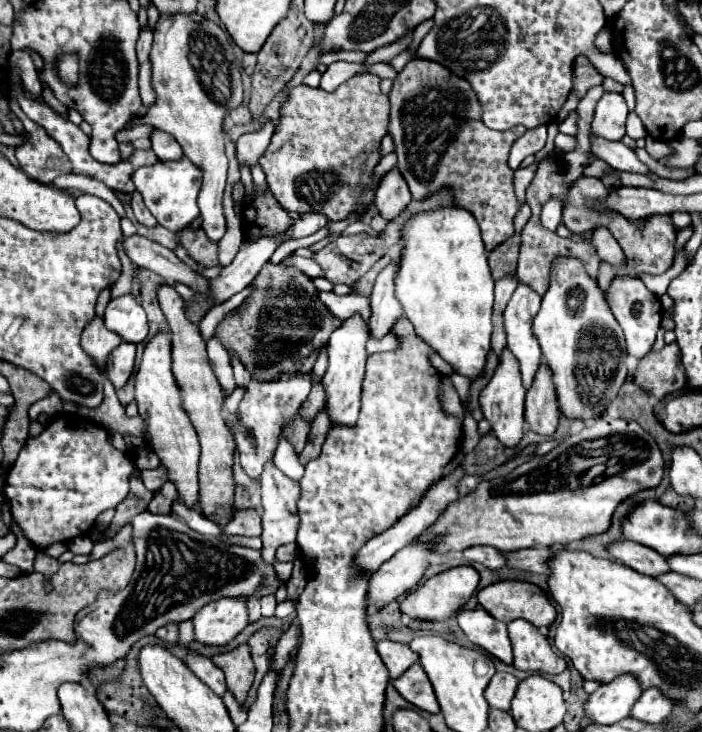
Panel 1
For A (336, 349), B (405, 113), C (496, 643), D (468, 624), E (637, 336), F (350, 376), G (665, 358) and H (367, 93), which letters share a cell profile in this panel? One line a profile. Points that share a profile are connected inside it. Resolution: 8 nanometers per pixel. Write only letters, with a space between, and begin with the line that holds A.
A F
B
C D
E
G
H

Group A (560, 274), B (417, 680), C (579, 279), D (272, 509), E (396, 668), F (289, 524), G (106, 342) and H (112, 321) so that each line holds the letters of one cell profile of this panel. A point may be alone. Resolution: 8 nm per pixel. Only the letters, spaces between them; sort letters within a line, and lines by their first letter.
A C
B
D F
E
G
H

